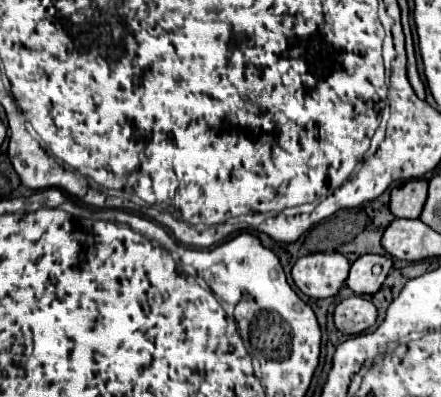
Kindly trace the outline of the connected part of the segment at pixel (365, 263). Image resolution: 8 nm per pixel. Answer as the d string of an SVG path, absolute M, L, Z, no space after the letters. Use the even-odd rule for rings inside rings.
M365 254L351 264L347 286L357 294L375 294L381 290L385 278L393 270L393 260L389 256Z

